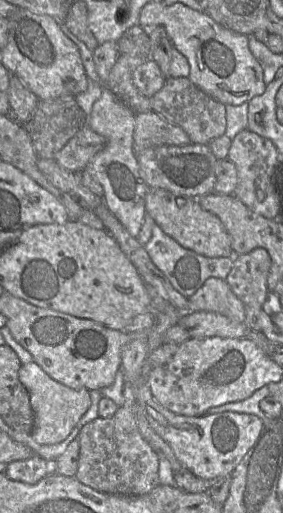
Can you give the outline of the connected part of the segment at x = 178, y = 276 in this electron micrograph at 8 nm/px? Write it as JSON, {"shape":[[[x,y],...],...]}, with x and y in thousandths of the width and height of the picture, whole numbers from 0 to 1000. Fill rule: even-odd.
{"shape":[[[544,437],[537,460],[509,480],[548,519],[590,540],[608,558],[654,579],[682,575],[742,540],[799,546],[827,509],[827,499],[742,503],[643,481],[611,464]]]}

